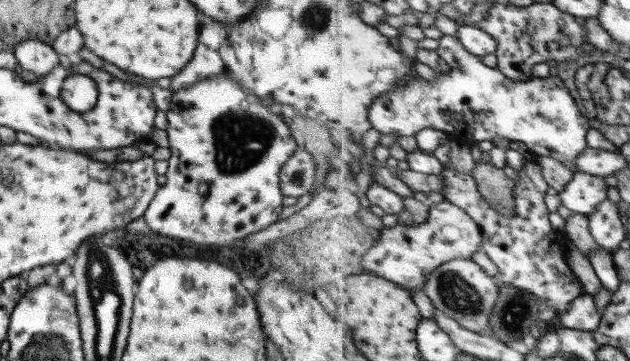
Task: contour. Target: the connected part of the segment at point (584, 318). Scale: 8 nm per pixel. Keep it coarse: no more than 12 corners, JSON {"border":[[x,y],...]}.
{"border":[[585,293],[565,311],[560,326],[595,331],[602,315]]}

